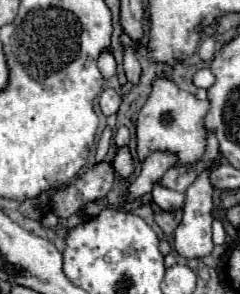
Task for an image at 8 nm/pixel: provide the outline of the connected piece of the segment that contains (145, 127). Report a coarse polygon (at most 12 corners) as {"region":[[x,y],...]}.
{"region":[[164,73],[138,115],[138,155],[174,151],[178,165],[206,147],[208,101]]}

